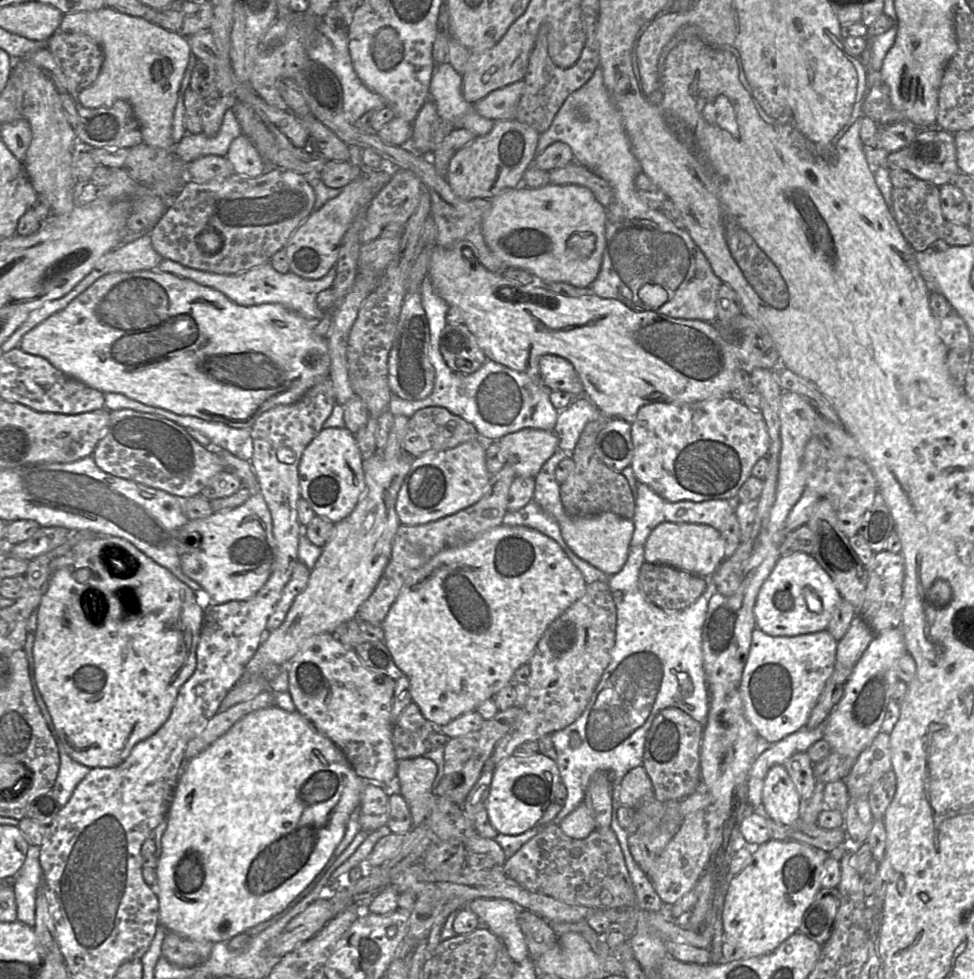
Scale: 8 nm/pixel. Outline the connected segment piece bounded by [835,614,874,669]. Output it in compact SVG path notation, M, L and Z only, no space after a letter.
M856 614L848 631L838 641L835 668L853 669L873 638L874 633L862 617Z

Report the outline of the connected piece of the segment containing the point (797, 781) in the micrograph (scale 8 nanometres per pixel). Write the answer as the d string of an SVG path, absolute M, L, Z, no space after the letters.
M799 752L792 755L784 763L795 788L803 802L807 802L813 795L816 780L813 766L807 752Z

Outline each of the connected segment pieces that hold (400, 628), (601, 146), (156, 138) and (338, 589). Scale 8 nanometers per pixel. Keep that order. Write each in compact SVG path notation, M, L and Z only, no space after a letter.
M502 524L463 546L447 548L439 552L408 576L382 622L384 642L397 667L409 679L411 702L419 707L422 715L435 727L442 727L462 714L475 711L482 702L493 698L504 686L514 682L514 673L521 665L529 663L547 628L584 595L586 586L581 571L572 563L561 546L541 532L524 526L509 527Z
M599 66L591 78L563 102L548 129L540 134L536 153L542 153L555 141L566 143L574 154L574 160L604 179L613 190L613 199L606 207L606 244L602 264L590 285L591 293L600 298L618 300L636 312L652 311L671 318L716 323L717 295L722 281L715 275L709 261L689 233L639 197L635 179L642 173L641 165L632 152L621 113L604 84Z
M109 7L63 15L58 30L85 34L103 51L103 64L97 79L79 95L81 105L99 108L110 107L117 100L128 101L139 123L142 142L150 147L173 151L173 114L191 55L188 39L143 18Z
M378 451L363 460L366 490L362 498L353 512L334 526L331 539L311 570L306 589L295 598L283 623L274 631L267 633L264 641L246 664L243 677L262 677L263 671L270 664L287 666L305 640L322 633L334 634L340 625L357 616L360 606L372 594L390 561L393 540L401 525L395 508L396 500L411 464L412 457L405 453L398 459L386 460Z

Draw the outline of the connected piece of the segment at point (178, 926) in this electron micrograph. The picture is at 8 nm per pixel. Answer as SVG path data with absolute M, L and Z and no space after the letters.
M273 706L269 708L259 709L253 711L238 722L236 722L224 735L219 737L215 742L213 742L209 747L207 747L203 752L195 756L186 764L179 777L172 802L168 809L165 822L167 822L167 828L162 836L162 852L158 859L158 864L155 869L157 875L156 886L158 889L158 900L159 900L159 925L162 925L167 932L177 933L185 938L189 938L195 941L211 942L213 944L219 942L227 942L238 934L244 933L248 929L264 922L271 917L281 913L286 907L298 896L301 892L312 882L312 880L318 875L318 873L323 869L331 855L333 854L335 848L342 840L346 823L350 814L355 810L359 809L361 792L366 784L367 780L359 777L341 750L325 735L320 733L315 726L298 711L287 712L278 706Z

